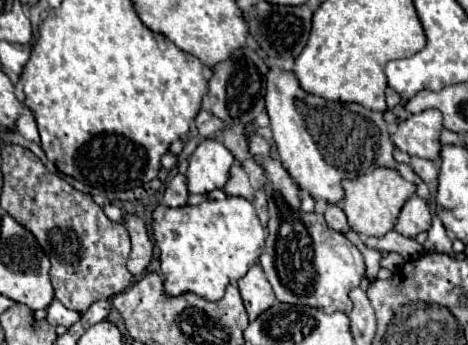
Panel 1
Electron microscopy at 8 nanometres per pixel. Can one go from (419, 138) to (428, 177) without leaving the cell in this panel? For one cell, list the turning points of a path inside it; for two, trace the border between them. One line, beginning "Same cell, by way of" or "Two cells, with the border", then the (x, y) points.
Two cells, with the border (411, 156), (422, 157), (423, 159), (437, 161)

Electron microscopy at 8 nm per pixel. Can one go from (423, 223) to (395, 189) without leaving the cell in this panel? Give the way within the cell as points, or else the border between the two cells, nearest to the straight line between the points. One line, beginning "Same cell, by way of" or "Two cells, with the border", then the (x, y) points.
Two cells, with the border (395, 230), (399, 218), (399, 213), (401, 212), (403, 205), (405, 205), (405, 203), (413, 195), (416, 194)

